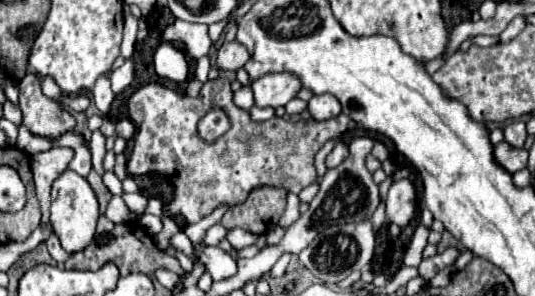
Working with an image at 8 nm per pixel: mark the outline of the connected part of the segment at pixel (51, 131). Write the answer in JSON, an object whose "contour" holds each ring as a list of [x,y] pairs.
{"contour":[[[25,75],[19,81],[19,107],[23,111],[23,125],[39,137],[59,137],[75,129],[75,117],[55,99],[43,95],[39,75]]]}

